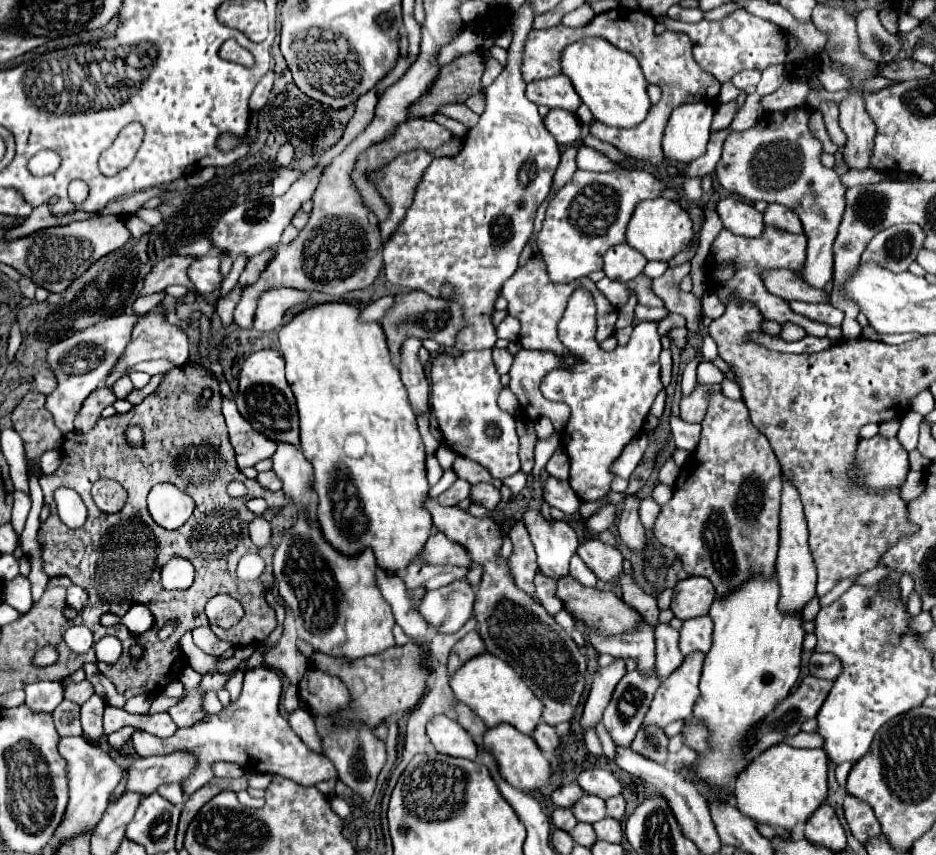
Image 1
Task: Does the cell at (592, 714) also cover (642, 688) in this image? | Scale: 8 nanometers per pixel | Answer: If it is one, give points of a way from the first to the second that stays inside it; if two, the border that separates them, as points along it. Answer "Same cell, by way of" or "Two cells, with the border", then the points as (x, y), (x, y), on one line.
Two cells, with the border (602, 722), (603, 713), (613, 698), (614, 690), (626, 673)

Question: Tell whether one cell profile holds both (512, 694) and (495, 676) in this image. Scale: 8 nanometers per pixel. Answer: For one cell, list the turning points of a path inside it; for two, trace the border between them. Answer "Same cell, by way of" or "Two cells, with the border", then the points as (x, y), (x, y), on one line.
Same cell, by way of (508, 680)

